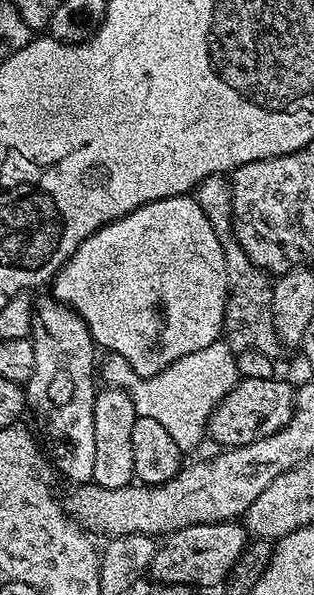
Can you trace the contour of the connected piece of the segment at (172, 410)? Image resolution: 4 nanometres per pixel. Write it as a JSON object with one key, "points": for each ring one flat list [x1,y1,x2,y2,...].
{"points":[[218,341,207,345,207,349,179,357,179,361,161,370,165,375,165,409,149,409,149,413,159,421,159,425,163,425,163,429,167,429,167,433,171,433,175,445,179,445,182,452,189,453,192,447,200,445,201,438,206,438,211,413,237,385,236,361,233,348]]}

